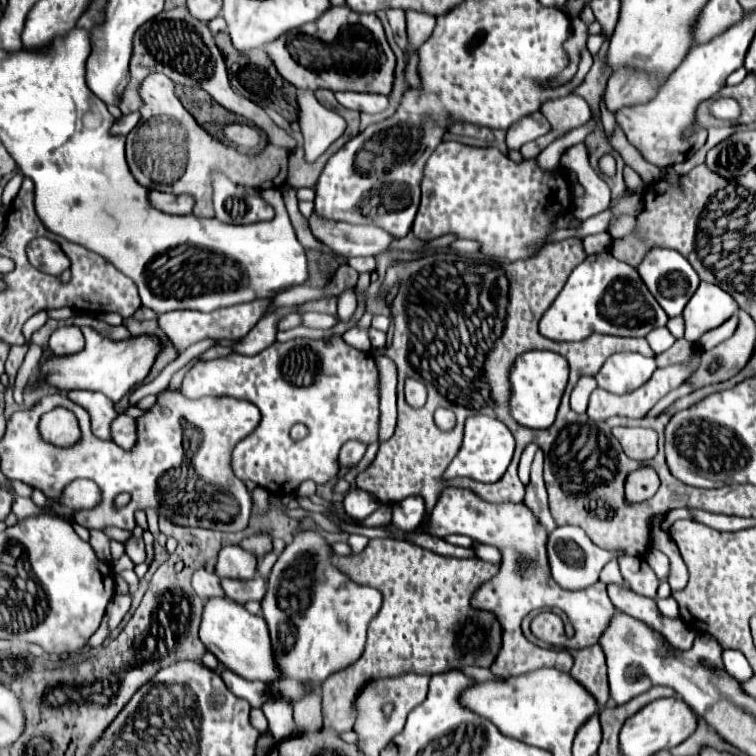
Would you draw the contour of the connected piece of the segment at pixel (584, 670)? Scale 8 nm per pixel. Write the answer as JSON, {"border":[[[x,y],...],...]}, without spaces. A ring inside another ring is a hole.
{"border":[[[599,644],[583,648],[583,650],[571,650],[571,656],[575,658],[575,664],[571,668],[571,676],[595,698],[597,706],[603,708],[609,700],[607,690],[607,666],[605,666],[605,654]]]}

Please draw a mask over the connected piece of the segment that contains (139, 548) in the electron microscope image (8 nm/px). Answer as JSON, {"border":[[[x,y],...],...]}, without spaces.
{"border":[[[131,536],[131,538],[125,542],[125,554],[133,560],[133,564],[145,562],[145,542],[143,542],[143,538]]]}

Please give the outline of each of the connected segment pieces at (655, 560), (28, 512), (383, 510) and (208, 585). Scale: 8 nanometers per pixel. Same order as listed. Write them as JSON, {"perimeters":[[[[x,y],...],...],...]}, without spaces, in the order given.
{"perimeters":[[[[651,548],[651,550],[645,554],[645,560],[649,562],[649,566],[653,568],[653,572],[657,574],[659,580],[667,580],[667,578],[669,578],[671,564],[669,564],[669,558],[667,558],[663,552]]],[[[7,488],[7,492],[11,492],[15,496],[13,500],[13,506],[11,506],[11,512],[17,516],[17,518],[27,518],[27,516],[33,516],[33,514],[41,514],[41,512],[51,512],[49,508],[37,508],[33,504],[31,498],[21,498],[19,494],[15,494],[15,490]]],[[[380,505],[380,507],[373,512],[366,519],[360,521],[360,525],[363,527],[377,527],[391,523],[392,520],[392,509],[386,507],[388,505]]],[[[197,568],[191,578],[193,590],[201,598],[211,598],[211,596],[223,596],[223,590],[219,586],[219,576],[215,572],[207,572],[205,568]]]]}

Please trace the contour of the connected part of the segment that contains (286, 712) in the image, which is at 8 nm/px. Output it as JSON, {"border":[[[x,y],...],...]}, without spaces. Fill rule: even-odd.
{"border":[[[271,698],[261,706],[261,710],[265,712],[265,716],[269,720],[269,730],[273,732],[277,742],[297,734],[297,726],[293,722],[291,702],[287,702],[283,698]]]}

